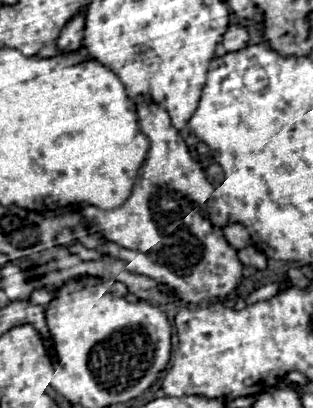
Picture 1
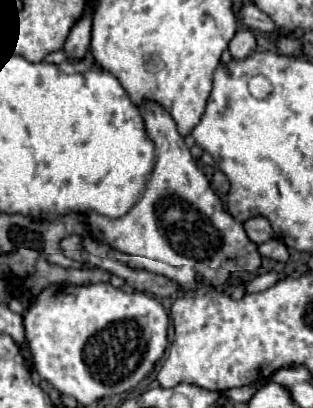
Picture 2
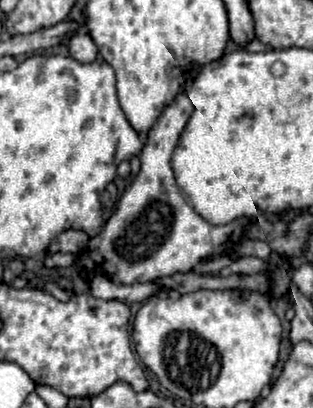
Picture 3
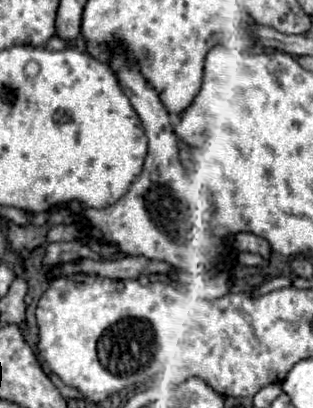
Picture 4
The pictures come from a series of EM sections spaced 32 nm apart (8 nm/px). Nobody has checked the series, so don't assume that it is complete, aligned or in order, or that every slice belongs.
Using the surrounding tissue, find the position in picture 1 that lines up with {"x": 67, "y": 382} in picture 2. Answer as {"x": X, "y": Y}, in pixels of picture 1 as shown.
{"x": 72, "y": 391}

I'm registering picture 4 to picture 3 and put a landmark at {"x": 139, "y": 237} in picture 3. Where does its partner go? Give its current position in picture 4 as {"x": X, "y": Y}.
{"x": 182, "y": 222}

